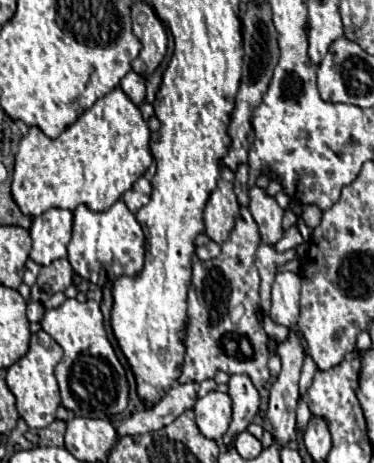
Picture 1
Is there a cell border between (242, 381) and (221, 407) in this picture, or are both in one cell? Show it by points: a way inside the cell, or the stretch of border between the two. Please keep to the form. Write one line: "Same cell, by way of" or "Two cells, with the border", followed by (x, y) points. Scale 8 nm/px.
Two cells, with the border (220, 443), (222, 441), (222, 437), (225, 435), (225, 432), (227, 432), (227, 430), (229, 429), (232, 420), (232, 400), (229, 394), (227, 393)

